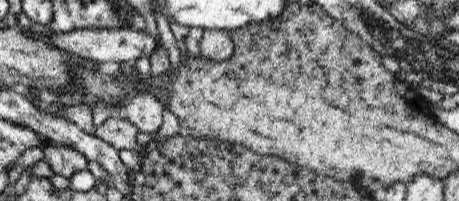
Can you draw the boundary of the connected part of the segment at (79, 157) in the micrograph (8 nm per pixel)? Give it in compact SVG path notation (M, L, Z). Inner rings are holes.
M46 144L42 158L57 176L69 179L75 172L85 170L89 159L78 150L67 146Z

